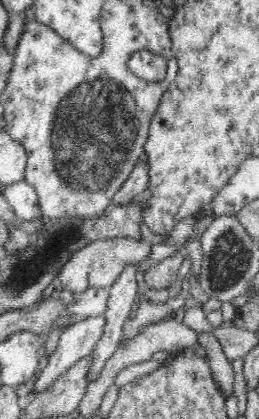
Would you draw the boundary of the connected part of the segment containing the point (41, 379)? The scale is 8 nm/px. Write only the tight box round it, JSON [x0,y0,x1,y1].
[32,315,105,396]

